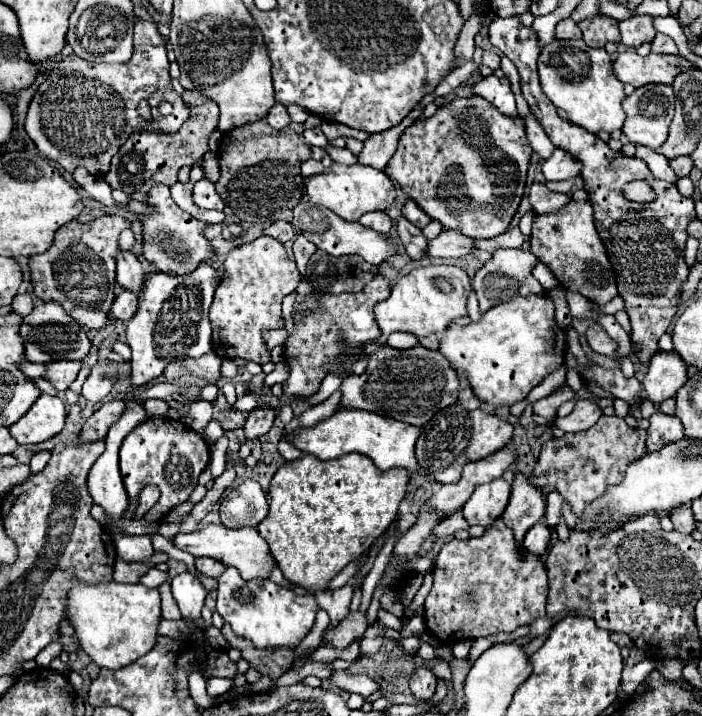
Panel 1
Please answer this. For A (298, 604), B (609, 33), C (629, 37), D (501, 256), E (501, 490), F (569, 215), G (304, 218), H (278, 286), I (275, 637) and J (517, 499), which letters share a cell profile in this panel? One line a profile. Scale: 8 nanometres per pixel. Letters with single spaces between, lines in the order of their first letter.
A I
B
C
D
E
F
G
H
J

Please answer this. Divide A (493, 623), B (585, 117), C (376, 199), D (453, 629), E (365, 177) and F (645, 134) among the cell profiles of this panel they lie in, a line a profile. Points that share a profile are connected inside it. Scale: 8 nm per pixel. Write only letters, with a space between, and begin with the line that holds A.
A D
B
C E
F

